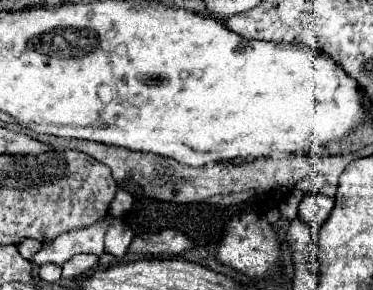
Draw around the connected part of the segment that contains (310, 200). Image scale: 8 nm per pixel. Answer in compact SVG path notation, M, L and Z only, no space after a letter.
M311 193L301 201L297 217L303 219L313 229L319 229L327 221L327 217L331 215L331 209L333 209L331 197L323 195L323 193Z

